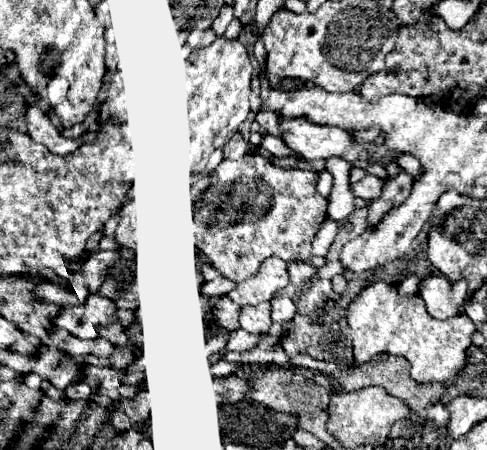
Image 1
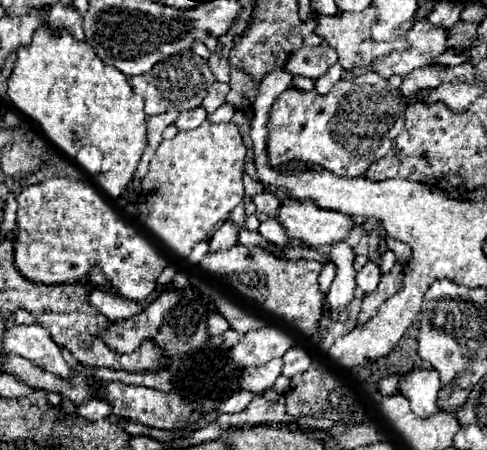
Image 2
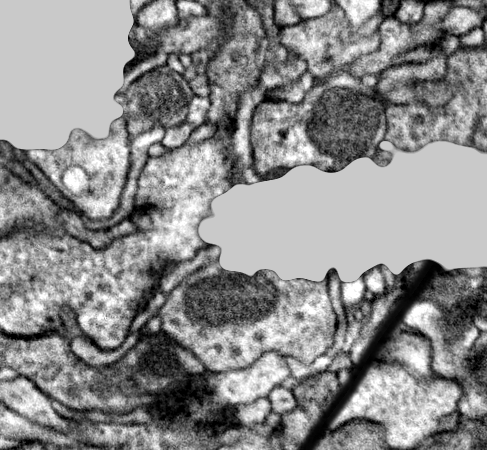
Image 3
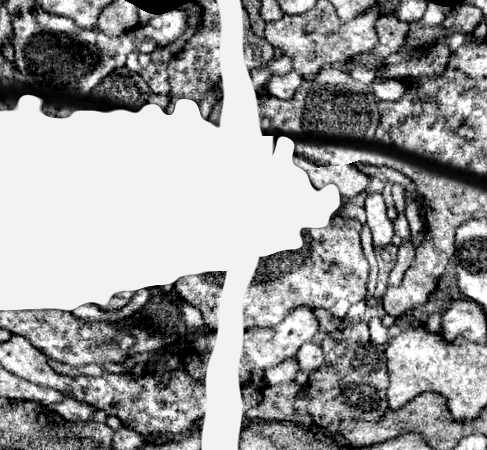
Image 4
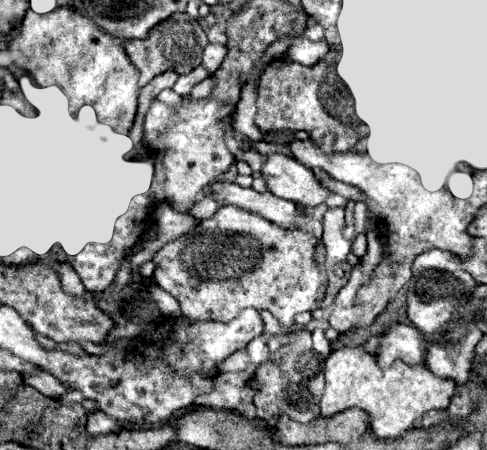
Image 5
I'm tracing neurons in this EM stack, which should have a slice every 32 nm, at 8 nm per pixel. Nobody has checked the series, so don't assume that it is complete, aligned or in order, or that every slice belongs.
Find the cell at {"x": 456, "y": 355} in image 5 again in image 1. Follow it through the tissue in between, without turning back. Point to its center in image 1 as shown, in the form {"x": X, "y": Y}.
{"x": 462, "y": 236}

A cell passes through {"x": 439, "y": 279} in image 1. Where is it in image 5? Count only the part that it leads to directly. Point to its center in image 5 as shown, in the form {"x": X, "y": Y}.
{"x": 402, "y": 342}

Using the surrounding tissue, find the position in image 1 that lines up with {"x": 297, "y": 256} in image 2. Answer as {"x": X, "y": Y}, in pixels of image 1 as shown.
{"x": 292, "y": 168}

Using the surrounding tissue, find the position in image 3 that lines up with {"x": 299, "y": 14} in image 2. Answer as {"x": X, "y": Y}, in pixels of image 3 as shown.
{"x": 265, "y": 26}

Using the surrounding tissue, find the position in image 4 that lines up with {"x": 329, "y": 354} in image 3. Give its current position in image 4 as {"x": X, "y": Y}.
{"x": 362, "y": 302}

